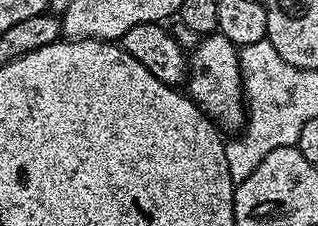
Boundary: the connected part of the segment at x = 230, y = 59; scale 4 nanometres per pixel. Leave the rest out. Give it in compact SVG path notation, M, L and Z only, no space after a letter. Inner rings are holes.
M220 32L202 37L188 59L187 93L218 127L236 131L244 127L247 117L245 89L241 83L241 56L239 48Z

